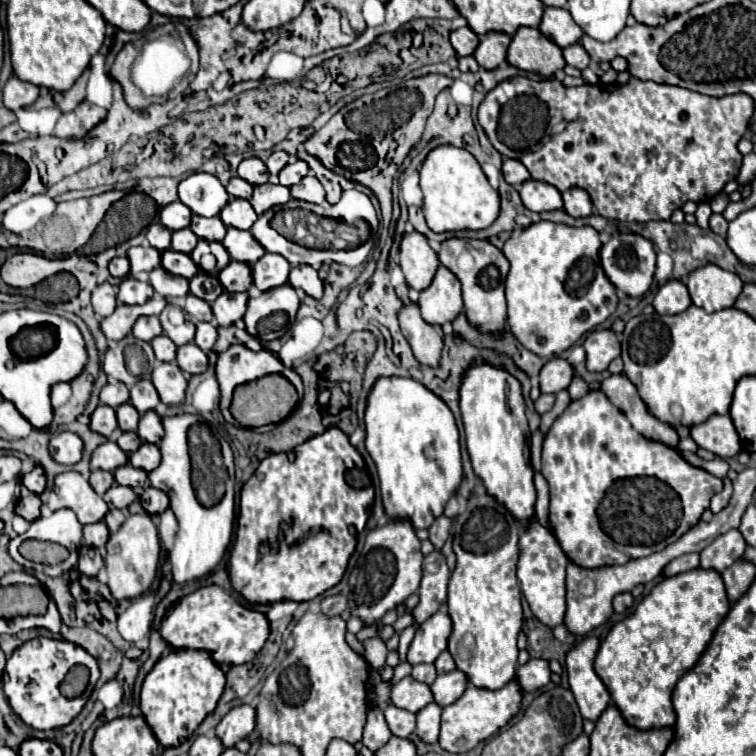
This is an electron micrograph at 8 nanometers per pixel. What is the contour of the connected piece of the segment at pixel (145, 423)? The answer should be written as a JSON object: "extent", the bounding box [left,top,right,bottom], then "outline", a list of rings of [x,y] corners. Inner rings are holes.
{"extent":[137,411,163,443],"outline":[[[147,411],[141,419],[139,419],[139,427],[137,427],[137,435],[145,441],[145,443],[159,443],[163,437],[163,425],[161,425],[161,417],[155,411]]]}

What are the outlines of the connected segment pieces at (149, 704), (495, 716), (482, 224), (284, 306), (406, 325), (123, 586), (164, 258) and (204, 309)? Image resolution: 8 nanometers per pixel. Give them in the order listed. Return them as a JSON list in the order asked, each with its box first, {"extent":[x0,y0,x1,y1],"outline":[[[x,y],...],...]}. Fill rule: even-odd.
[{"extent":[141,651,225,747],"outline":[[[171,651],[167,657],[159,659],[145,677],[141,689],[141,711],[157,741],[165,747],[177,747],[187,741],[201,721],[217,707],[223,689],[225,673],[211,659],[211,655],[207,655],[207,651]]]},{"extent":[439,677,523,753],"outline":[[[513,677],[503,689],[481,689],[481,687],[467,687],[463,697],[457,699],[453,705],[447,705],[441,715],[441,733],[439,745],[449,753],[467,753],[469,749],[477,747],[481,741],[495,735],[501,727],[505,727],[521,709],[523,689],[519,687],[519,679]]]},{"extent":[421,145,499,231],"outline":[[[439,145],[425,157],[421,169],[421,191],[423,191],[423,211],[429,229],[443,231],[465,231],[465,229],[485,229],[499,215],[499,193],[491,187],[485,173],[481,171],[477,159],[459,147]]]},{"extent":[243,283,299,341],"outline":[[[287,283],[251,297],[243,317],[247,333],[259,341],[273,341],[285,333],[287,323],[299,309],[299,297]]]},{"extent":[399,303,443,365],"outline":[[[407,303],[399,309],[399,325],[409,341],[415,357],[423,365],[437,365],[443,349],[443,329],[431,327],[421,315],[417,303]]]},{"extent":[105,513,161,599],"outline":[[[147,513],[143,515],[129,515],[119,527],[117,533],[111,533],[107,541],[107,555],[105,555],[105,569],[109,573],[107,587],[115,599],[135,599],[143,595],[157,573],[159,565],[159,553],[161,553],[161,543],[157,535],[157,527],[153,525],[151,517]]]},{"extent":[161,249,199,279],"outline":[[[167,249],[167,251],[161,253],[161,265],[163,265],[163,269],[167,269],[169,273],[181,275],[181,277],[185,277],[185,279],[191,279],[191,277],[199,271],[197,265],[193,263],[193,259],[191,259],[189,255],[183,255],[183,253],[171,251],[171,249]]]},{"extent":[185,293,213,323],"outline":[[[191,293],[185,297],[185,311],[191,315],[191,319],[195,323],[199,323],[199,321],[213,321],[213,313],[211,313],[209,303],[199,299],[199,297],[195,297],[195,295],[191,295]]]}]

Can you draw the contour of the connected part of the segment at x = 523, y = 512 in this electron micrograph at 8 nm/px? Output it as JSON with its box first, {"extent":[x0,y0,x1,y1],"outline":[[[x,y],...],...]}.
{"extent":[459,363,537,521],"outline":[[[473,363],[463,373],[459,399],[467,451],[477,477],[481,477],[487,493],[501,501],[517,521],[531,519],[537,495],[533,467],[529,463],[529,425],[521,381],[505,369],[497,369],[489,363]]]}

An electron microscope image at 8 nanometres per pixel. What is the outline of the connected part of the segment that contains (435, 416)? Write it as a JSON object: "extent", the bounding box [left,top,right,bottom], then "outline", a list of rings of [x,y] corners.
{"extent":[365,377,463,529],"outline":[[[379,377],[367,397],[367,409],[365,409],[365,431],[367,431],[367,437],[365,437],[365,447],[369,451],[369,455],[373,457],[375,465],[377,465],[377,473],[379,473],[379,481],[381,481],[381,499],[383,499],[383,507],[385,507],[385,513],[391,517],[391,519],[411,519],[413,527],[415,529],[429,529],[431,523],[443,513],[445,509],[445,503],[449,501],[449,497],[457,491],[459,483],[461,483],[461,475],[463,475],[463,469],[461,469],[461,445],[459,445],[459,429],[457,429],[457,423],[455,423],[455,417],[451,413],[451,409],[447,407],[447,403],[443,403],[443,399],[439,399],[439,395],[435,395],[433,391],[427,391],[427,387],[423,387],[423,383],[415,381],[415,379],[409,379],[409,377]]]}

